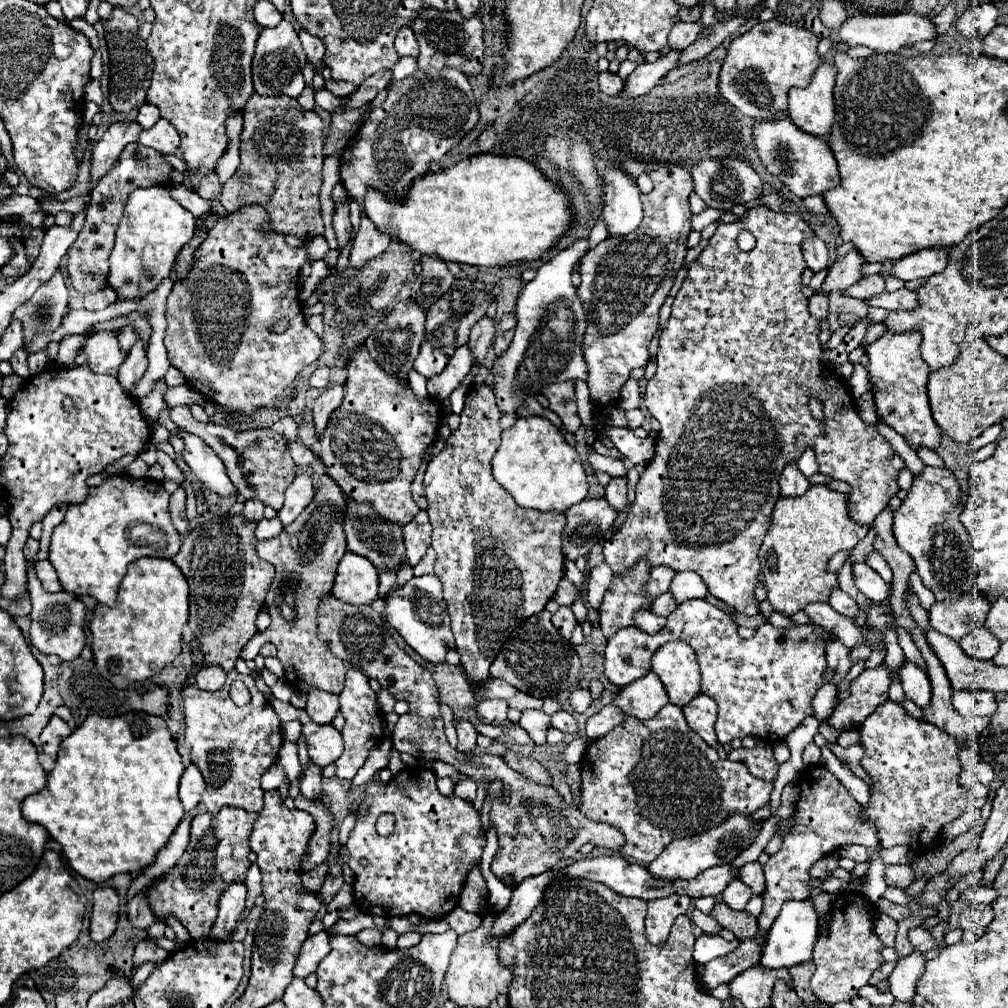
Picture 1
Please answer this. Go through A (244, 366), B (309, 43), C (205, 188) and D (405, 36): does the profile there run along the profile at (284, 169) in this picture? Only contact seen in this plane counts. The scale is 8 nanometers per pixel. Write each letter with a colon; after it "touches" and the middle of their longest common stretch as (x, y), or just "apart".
A: touches (267, 212)
B: apart
C: touches (221, 191)
D: apart

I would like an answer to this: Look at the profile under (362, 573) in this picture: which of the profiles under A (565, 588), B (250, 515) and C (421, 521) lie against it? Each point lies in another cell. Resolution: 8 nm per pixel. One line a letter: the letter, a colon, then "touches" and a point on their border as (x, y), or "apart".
A: apart
B: apart
C: apart

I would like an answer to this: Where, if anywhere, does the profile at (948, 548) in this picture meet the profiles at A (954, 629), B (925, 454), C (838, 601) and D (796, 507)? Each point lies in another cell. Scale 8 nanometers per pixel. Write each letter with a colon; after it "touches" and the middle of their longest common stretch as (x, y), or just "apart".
A: touches (955, 596)
B: touches (935, 466)
C: apart
D: apart

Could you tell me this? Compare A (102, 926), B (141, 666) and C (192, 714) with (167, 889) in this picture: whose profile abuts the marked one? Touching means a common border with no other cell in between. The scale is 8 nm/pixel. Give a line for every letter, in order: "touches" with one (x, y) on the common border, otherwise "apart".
A: apart
B: apart
C: touches (229, 805)

